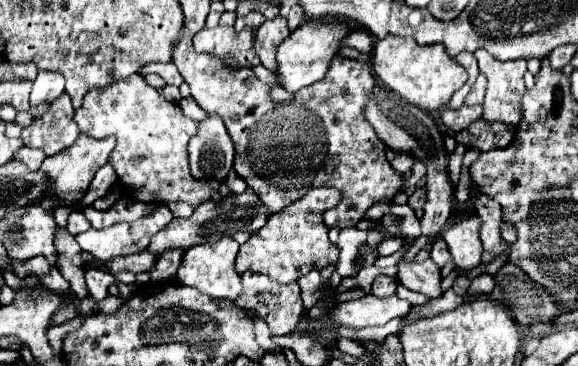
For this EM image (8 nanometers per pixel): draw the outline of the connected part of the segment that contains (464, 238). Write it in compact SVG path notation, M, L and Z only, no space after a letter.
M472 215L456 225L452 225L442 239L448 243L448 249L456 265L464 271L472 271L482 263L482 243L480 243L480 217Z

